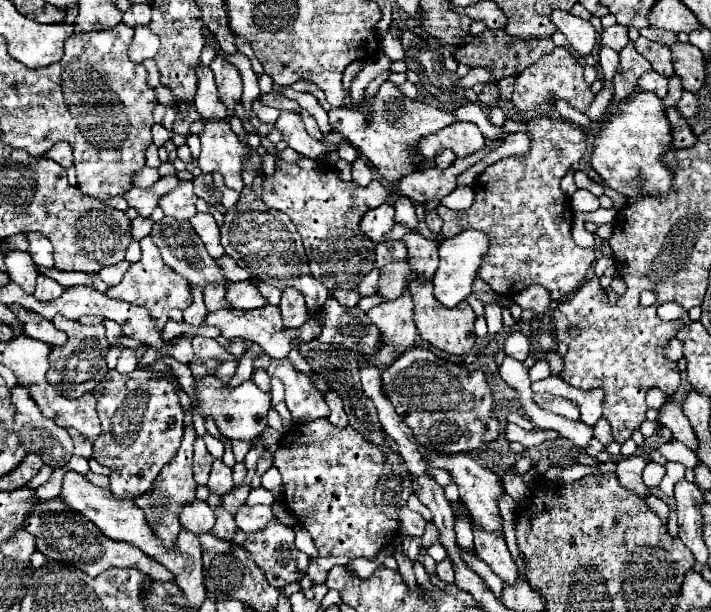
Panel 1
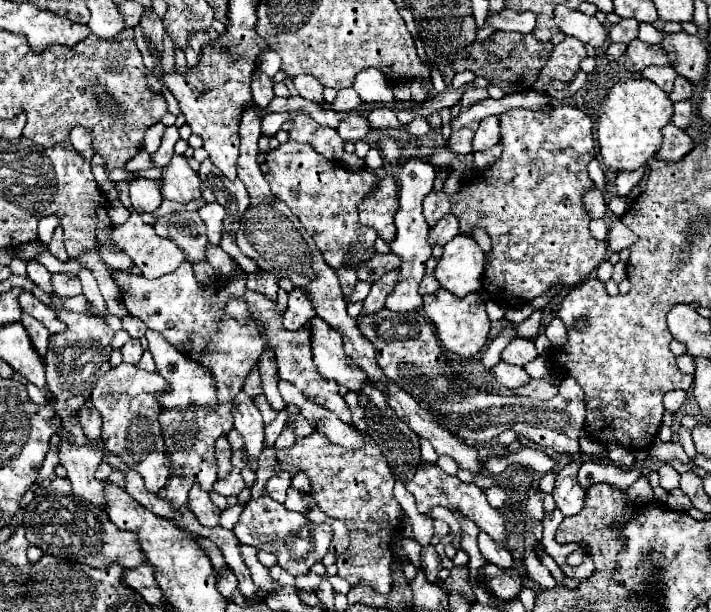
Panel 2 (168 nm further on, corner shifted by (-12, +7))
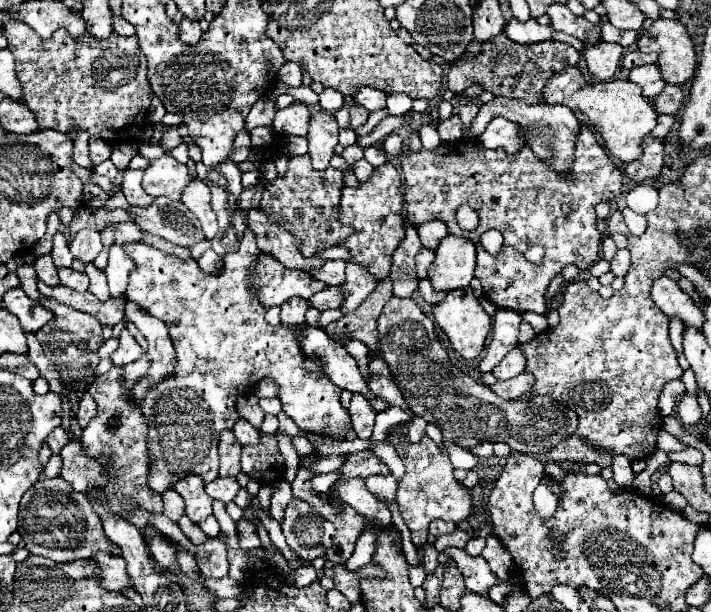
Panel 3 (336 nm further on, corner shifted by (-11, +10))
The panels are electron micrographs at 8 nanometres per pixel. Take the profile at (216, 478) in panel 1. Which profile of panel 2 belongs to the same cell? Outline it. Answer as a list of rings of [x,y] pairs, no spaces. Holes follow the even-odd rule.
[[[234,469],[228,477],[218,479],[218,481],[214,483],[214,491],[220,493],[220,495],[224,495],[224,497],[232,497],[232,495],[236,497],[244,487],[246,487],[246,485],[244,485],[244,479],[242,479],[242,475],[240,475],[238,469]]]

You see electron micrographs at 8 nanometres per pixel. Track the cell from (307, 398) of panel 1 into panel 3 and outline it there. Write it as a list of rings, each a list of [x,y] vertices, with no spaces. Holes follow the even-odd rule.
[[[249,228],[245,230],[241,248],[233,254],[223,256],[225,266],[219,274],[207,274],[197,266],[195,260],[181,262],[175,256],[163,254],[141,242],[125,244],[125,250],[137,262],[137,270],[129,274],[129,286],[127,286],[125,298],[139,304],[139,308],[143,308],[147,314],[167,324],[169,336],[175,342],[175,352],[177,352],[177,364],[171,380],[167,378],[165,382],[157,384],[151,390],[151,394],[147,394],[145,400],[137,400],[139,406],[143,406],[143,412],[149,420],[151,474],[147,484],[151,486],[151,490],[163,494],[167,488],[179,482],[179,478],[185,478],[191,474],[209,478],[209,482],[219,476],[217,474],[219,436],[223,430],[233,428],[233,424],[239,420],[235,402],[241,396],[249,394],[261,378],[273,378],[279,384],[279,398],[283,402],[283,412],[289,414],[303,432],[323,432],[337,440],[345,440],[347,432],[353,432],[351,416],[347,408],[341,404],[339,386],[335,386],[321,370],[303,368],[303,362],[307,358],[301,350],[299,338],[303,334],[303,326],[307,324],[271,326],[265,320],[265,306],[261,306],[255,294],[247,290],[245,276],[261,252],[257,248],[255,234]]]

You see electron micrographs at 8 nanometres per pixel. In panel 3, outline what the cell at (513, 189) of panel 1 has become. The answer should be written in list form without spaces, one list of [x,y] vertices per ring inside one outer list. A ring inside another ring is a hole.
[[[581,124],[579,134],[575,138],[575,156],[573,166],[567,176],[555,172],[549,162],[543,162],[535,156],[535,152],[527,146],[527,138],[521,130],[521,142],[523,148],[515,154],[507,154],[507,150],[485,150],[483,146],[475,142],[457,140],[453,144],[443,142],[437,150],[427,152],[411,152],[405,150],[401,154],[401,168],[403,168],[403,196],[405,196],[405,212],[407,220],[415,226],[427,222],[427,220],[443,220],[449,226],[451,234],[467,236],[477,246],[477,268],[475,276],[481,280],[485,296],[497,306],[497,308],[509,308],[519,314],[523,312],[537,312],[543,314],[545,308],[545,290],[549,282],[563,270],[567,264],[575,264],[581,270],[589,270],[601,252],[601,238],[603,234],[597,230],[595,222],[595,206],[599,202],[611,202],[621,194],[623,176],[621,170],[615,166],[615,162],[605,154],[605,150],[599,146],[595,134]],[[461,204],[469,204],[479,214],[479,228],[475,232],[461,232],[461,228],[455,222],[455,212]],[[495,228],[505,236],[503,248],[497,256],[491,256],[483,250],[479,236]]]

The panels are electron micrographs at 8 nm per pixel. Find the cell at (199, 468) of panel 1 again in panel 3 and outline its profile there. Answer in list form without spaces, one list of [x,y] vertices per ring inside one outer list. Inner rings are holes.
[[[223,430],[219,438],[219,458],[221,458],[219,476],[237,476],[241,472],[239,456],[241,456],[241,444],[237,442],[235,434],[231,430]]]

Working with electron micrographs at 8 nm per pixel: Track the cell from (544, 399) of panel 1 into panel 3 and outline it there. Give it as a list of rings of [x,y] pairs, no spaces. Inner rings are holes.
[[[527,372],[515,376],[515,378],[509,378],[509,380],[503,380],[503,382],[497,382],[491,386],[491,390],[501,396],[501,398],[507,398],[507,400],[513,400],[513,398],[521,398],[525,394],[531,394],[535,388],[535,378]]]

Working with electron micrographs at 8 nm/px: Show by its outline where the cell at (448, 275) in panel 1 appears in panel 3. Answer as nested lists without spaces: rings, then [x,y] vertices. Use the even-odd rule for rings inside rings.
[[[447,236],[435,250],[435,260],[429,266],[429,278],[435,290],[467,288],[475,270],[475,244],[469,238]]]

